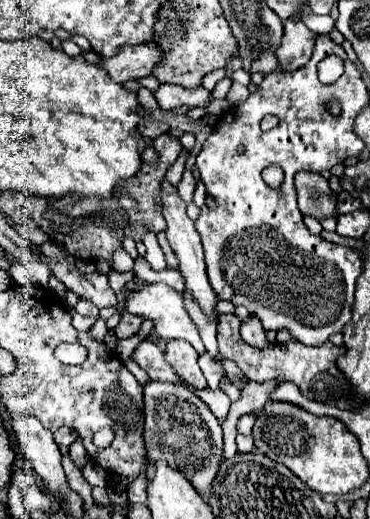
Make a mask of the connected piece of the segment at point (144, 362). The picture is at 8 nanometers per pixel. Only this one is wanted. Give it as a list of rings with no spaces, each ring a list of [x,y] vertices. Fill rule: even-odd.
[[[144,339],[136,351],[132,353],[132,359],[150,375],[152,381],[172,381],[172,383],[182,383],[178,379],[178,375],[174,373],[174,369],[168,365],[168,361],[164,359],[164,353],[162,349],[150,341],[150,339]]]

